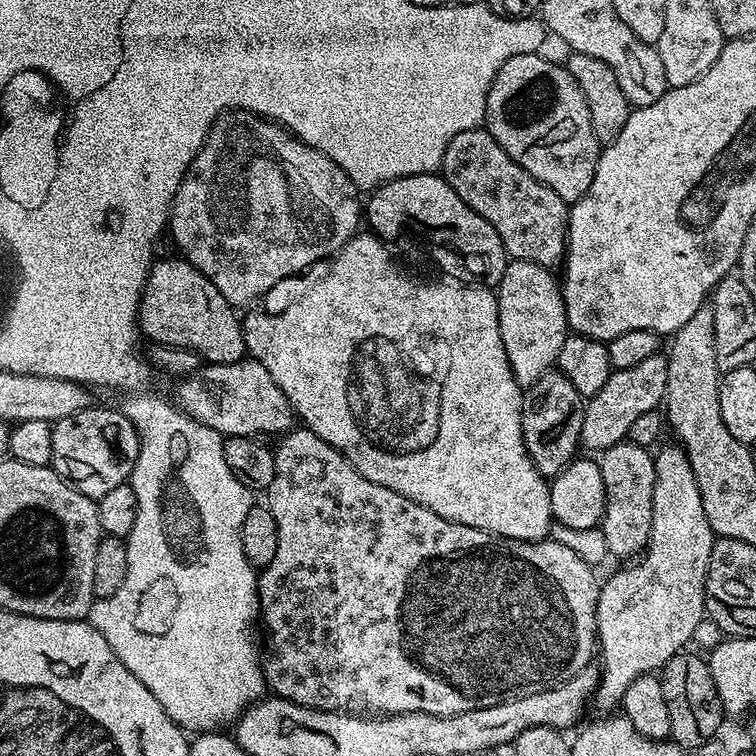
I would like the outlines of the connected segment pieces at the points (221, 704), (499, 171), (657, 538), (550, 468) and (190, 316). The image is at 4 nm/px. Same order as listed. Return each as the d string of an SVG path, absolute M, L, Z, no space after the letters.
M144 392L141 396L128 396L124 404L122 403L122 410L128 415L130 422L134 422L140 439L138 458L134 462L134 470L130 477L134 494L138 494L138 519L134 521L134 530L130 530L126 538L128 546L126 582L122 582L118 594L105 600L93 599L92 605L96 608L96 612L89 610L87 619L96 616L96 623L93 626L108 624L108 632L112 632L112 636L132 636L132 632L136 632L136 636L152 636L152 648L156 648L156 652L148 652L148 656L144 656L144 660L136 664L136 672L140 672L138 682L142 682L142 686L146 686L146 690L150 690L150 694L158 698L166 714L170 714L172 721L180 728L189 733L212 732L223 724L231 725L248 705L256 703L266 692L262 648L258 643L258 636L256 640L256 628L258 632L260 615L258 572L250 562L246 562L246 554L242 554L242 534L240 533L242 522L246 522L246 514L250 514L250 510L254 507L254 493L246 486L242 486L242 482L238 482L238 478L234 478L234 473L226 466L225 437L219 432L210 430L210 426L202 426L194 418L181 412L169 397L168 400L156 392Z
M471 128L458 134L458 138L454 138L450 146L446 146L442 175L454 190L454 194L458 194L462 202L466 202L466 206L472 208L475 215L486 218L486 222L494 226L498 238L502 238L504 252L510 254L512 260L534 262L549 270L555 269L555 264L557 267L563 261L564 250L568 247L569 205L562 198L558 198L554 190L550 190L526 170L522 170L522 166L518 166L518 162L514 162L514 158L510 158L510 154L506 154L506 150L498 146L498 142L494 142L488 131Z
M679 446L663 448L654 456L654 518L648 546L642 558L625 563L625 568L618 569L598 588L596 635L602 671L594 704L604 714L621 707L634 678L663 669L667 660L685 651L692 644L698 622L706 619L706 574L714 533L710 522L706 522L702 494L698 494L698 482L688 456Z
M558 370L542 374L524 392L522 402L522 438L534 466L545 478L557 476L572 460L577 459L576 448L581 447L582 418L584 417L585 397L574 390L570 378Z
M160 258L149 268L148 281L140 293L138 323L151 343L185 348L209 364L229 364L246 356L244 329L237 309L218 294L218 286L206 274L183 258Z

